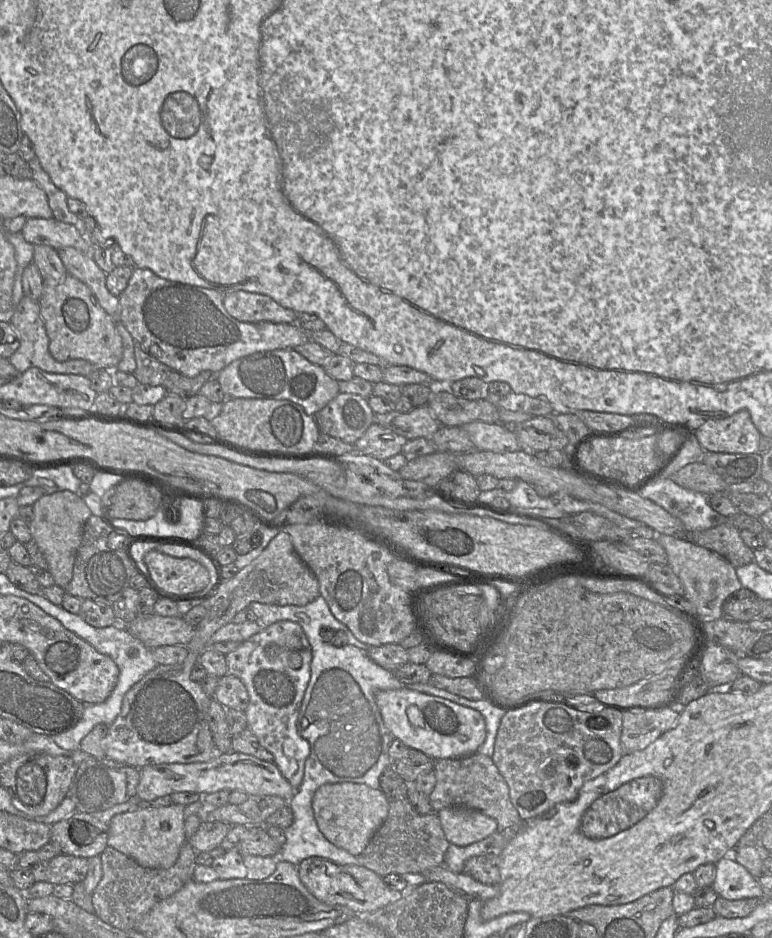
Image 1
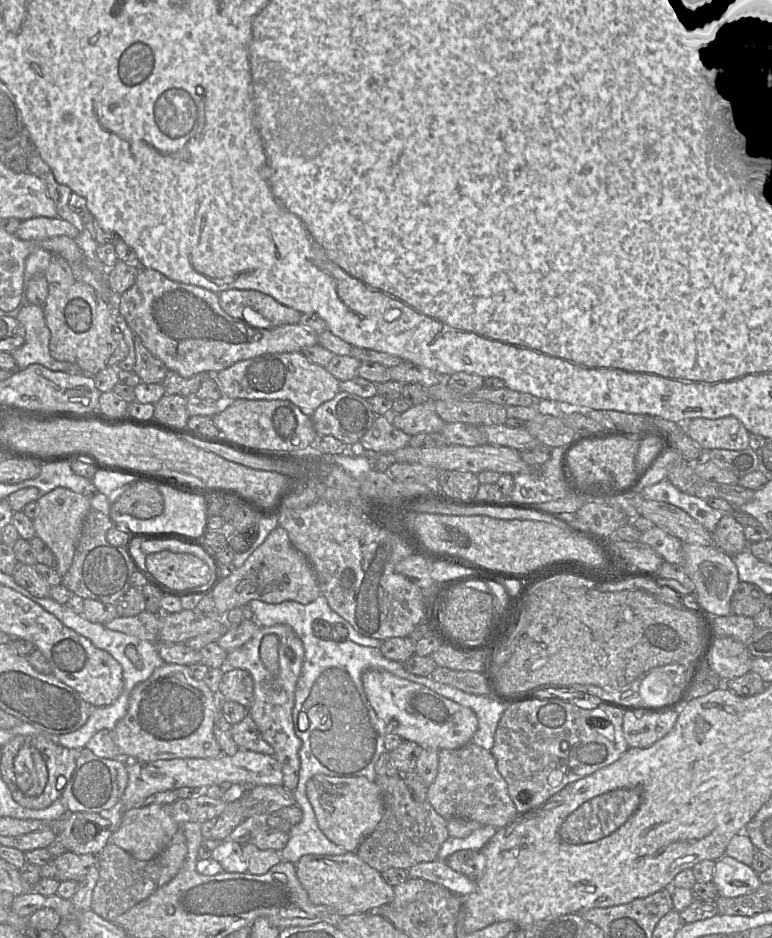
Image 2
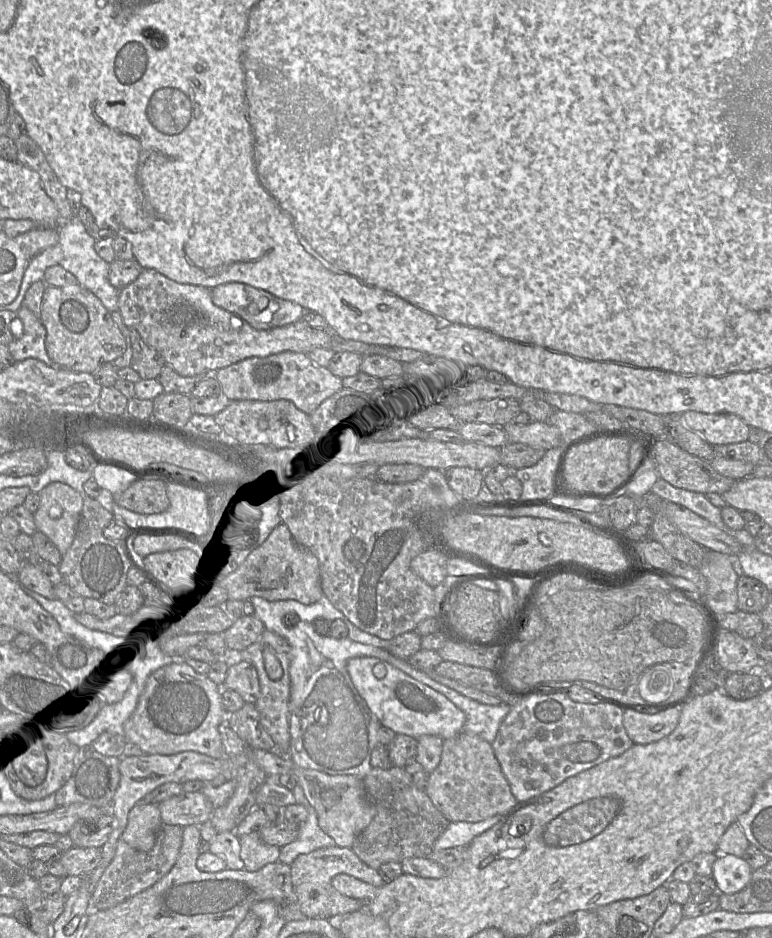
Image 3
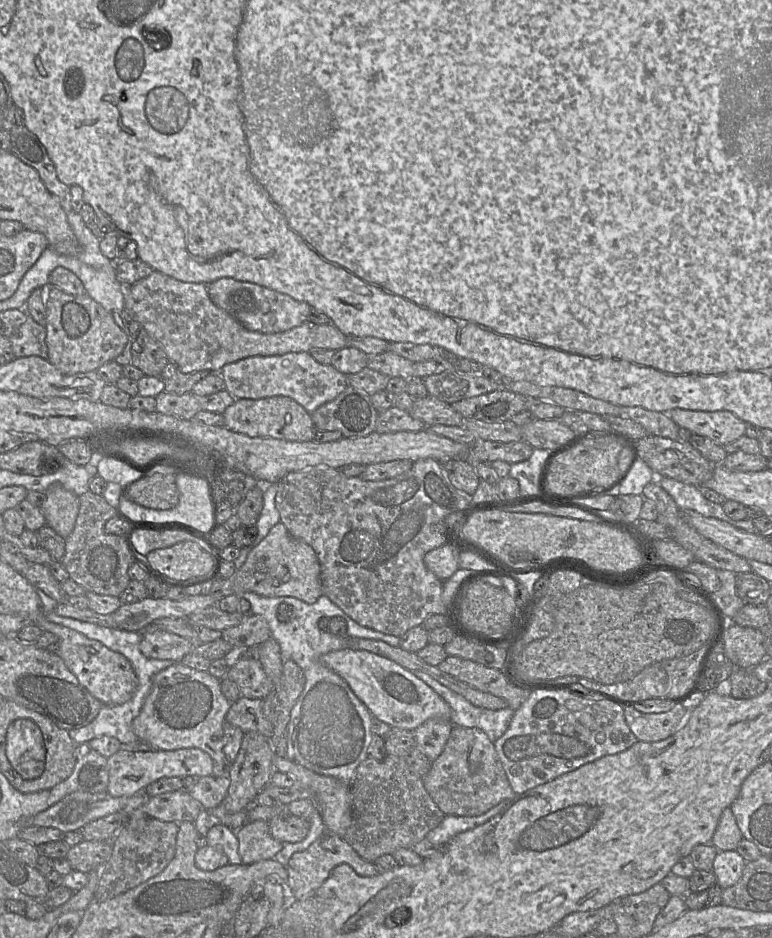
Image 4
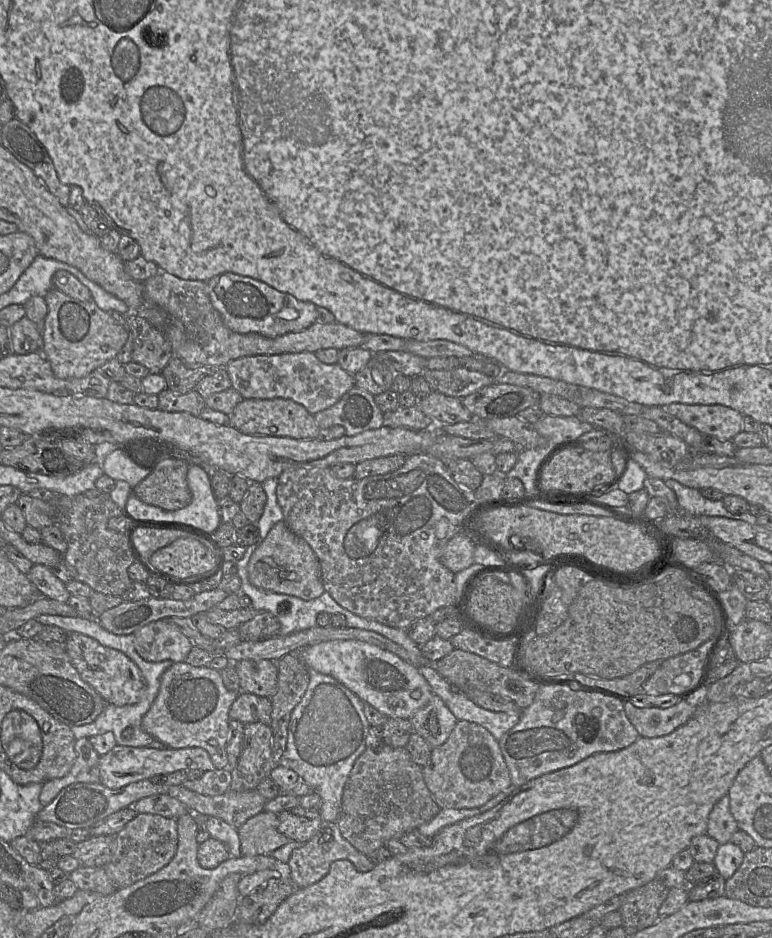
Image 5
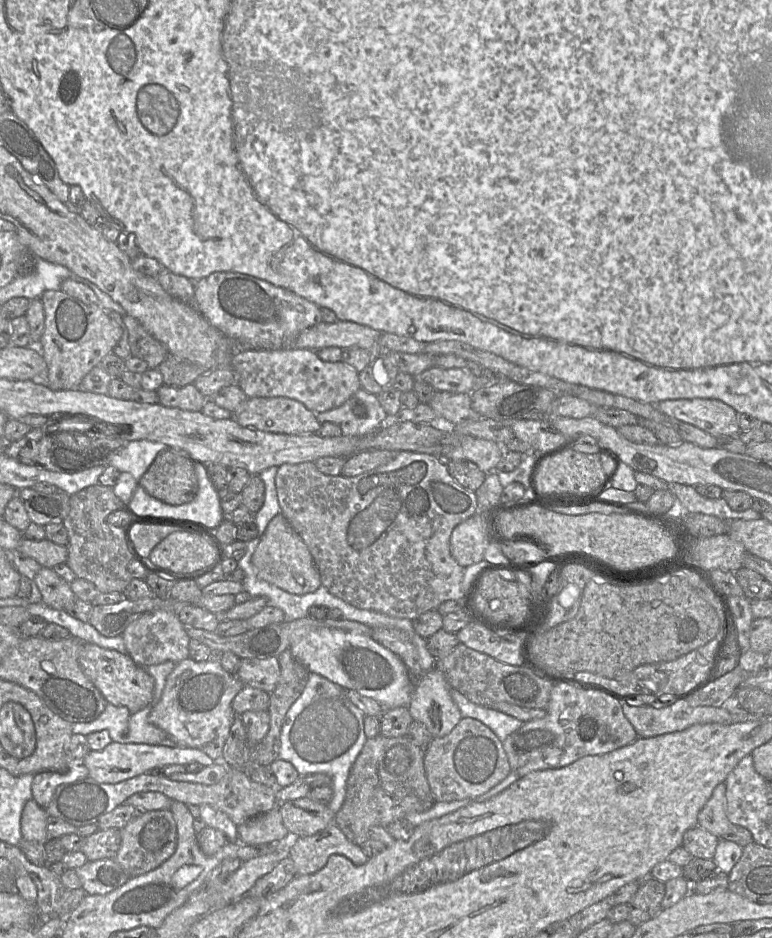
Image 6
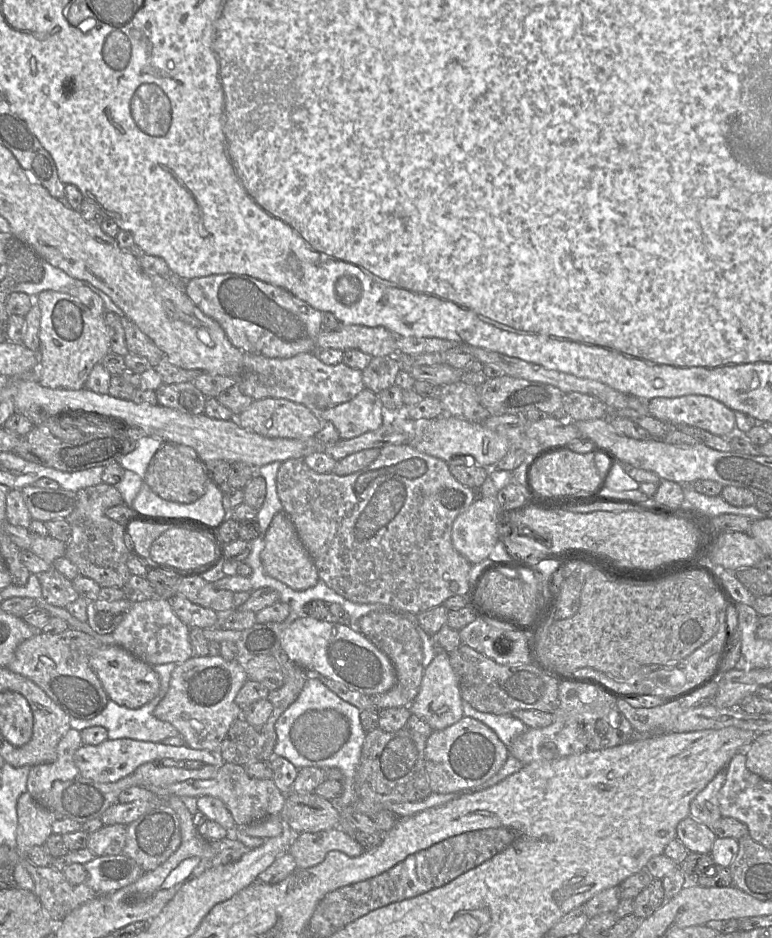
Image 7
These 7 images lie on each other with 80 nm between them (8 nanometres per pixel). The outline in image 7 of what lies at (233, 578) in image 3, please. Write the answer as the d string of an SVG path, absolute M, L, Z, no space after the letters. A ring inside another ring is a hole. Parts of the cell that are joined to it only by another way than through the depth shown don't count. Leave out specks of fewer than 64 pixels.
M284 510L276 513L265 535L265 546L260 554L264 572L296 591L311 588L319 581L317 568L299 539L296 529Z

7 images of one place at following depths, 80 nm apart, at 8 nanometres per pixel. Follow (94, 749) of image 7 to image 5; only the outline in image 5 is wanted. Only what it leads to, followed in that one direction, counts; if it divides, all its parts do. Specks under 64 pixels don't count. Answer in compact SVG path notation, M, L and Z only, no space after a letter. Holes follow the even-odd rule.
M114 746L100 756L100 784L110 789L119 789L140 780L152 779L179 770L200 769L204 772L214 770L213 762L206 750L200 747L155 749L148 747Z

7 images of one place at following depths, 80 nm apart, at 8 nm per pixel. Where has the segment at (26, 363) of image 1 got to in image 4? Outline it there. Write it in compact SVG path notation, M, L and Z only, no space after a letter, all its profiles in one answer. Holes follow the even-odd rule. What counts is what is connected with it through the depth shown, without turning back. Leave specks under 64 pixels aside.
M27 314L26 321L10 337L15 357L39 356L48 359L46 335L45 326L38 324Z

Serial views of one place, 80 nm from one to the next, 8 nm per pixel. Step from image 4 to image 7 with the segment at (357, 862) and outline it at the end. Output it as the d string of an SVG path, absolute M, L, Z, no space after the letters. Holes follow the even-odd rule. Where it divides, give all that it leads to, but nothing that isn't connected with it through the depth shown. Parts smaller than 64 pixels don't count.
M339 827L299 833L289 847L298 868L309 868L321 863L332 850L350 857L360 856L364 852L361 845Z

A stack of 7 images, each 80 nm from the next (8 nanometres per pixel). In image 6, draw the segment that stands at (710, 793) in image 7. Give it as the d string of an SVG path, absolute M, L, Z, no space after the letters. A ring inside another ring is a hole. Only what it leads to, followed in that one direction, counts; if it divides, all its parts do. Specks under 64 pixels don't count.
M719 783L698 814L698 825L718 838L729 829L731 822L726 815L726 784Z

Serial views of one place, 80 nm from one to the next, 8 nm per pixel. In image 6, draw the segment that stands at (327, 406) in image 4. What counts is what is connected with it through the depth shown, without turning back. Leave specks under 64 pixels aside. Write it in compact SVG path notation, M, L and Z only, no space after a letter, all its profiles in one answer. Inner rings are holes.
M362 387L344 404L329 411L316 413L317 420L338 424L344 436L364 437L390 421L375 394Z

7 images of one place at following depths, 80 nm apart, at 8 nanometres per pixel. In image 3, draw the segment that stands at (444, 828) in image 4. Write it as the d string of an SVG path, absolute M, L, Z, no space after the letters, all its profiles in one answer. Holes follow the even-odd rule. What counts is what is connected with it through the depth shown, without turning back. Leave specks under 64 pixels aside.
M495 815L479 822L450 822L443 834L435 841L434 850L468 846L472 840L493 827L502 818Z

